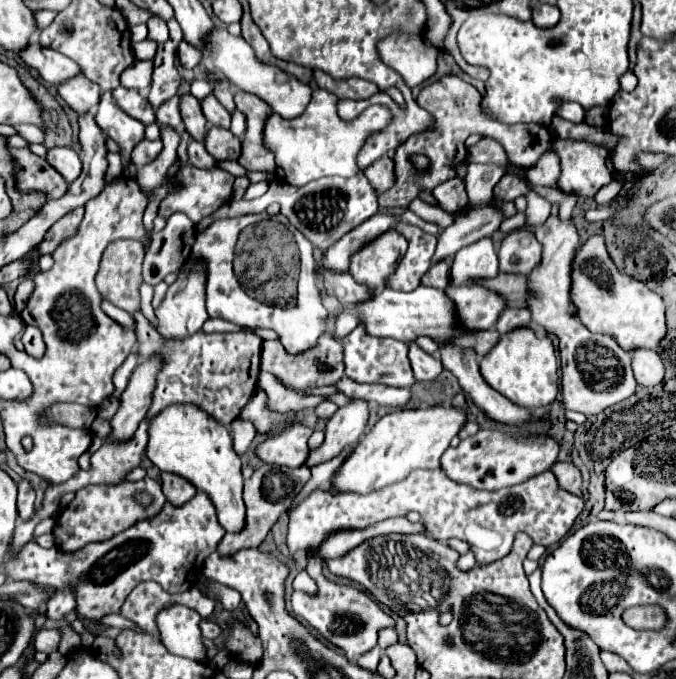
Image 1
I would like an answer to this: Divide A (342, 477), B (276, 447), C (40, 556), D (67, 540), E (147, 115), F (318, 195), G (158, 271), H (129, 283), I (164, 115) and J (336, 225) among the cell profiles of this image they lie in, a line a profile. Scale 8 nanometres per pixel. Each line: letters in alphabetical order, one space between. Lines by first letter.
A
B
C
D
E
F J
G
H
I

